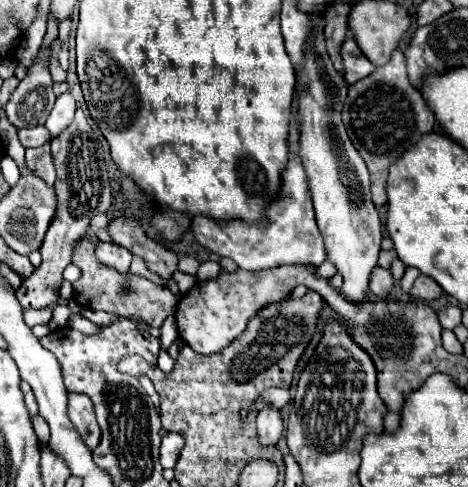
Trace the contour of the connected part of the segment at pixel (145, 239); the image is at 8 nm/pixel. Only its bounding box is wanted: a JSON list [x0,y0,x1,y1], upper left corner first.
[108,215,178,279]

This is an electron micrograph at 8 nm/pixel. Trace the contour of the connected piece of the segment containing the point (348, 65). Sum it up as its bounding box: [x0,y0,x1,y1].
[342,37,376,83]

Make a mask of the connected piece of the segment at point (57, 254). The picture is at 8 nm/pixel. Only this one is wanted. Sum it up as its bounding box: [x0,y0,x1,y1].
[16,107,112,309]

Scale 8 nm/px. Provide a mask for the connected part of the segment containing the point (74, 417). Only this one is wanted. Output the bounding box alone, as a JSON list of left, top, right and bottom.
[68,393,100,447]

